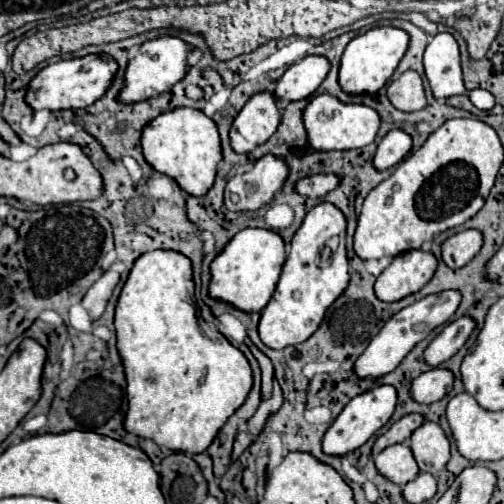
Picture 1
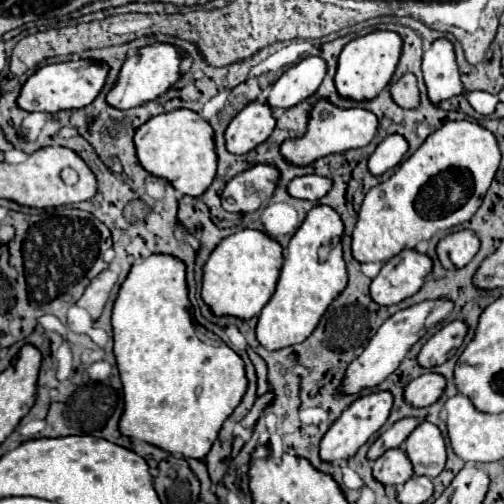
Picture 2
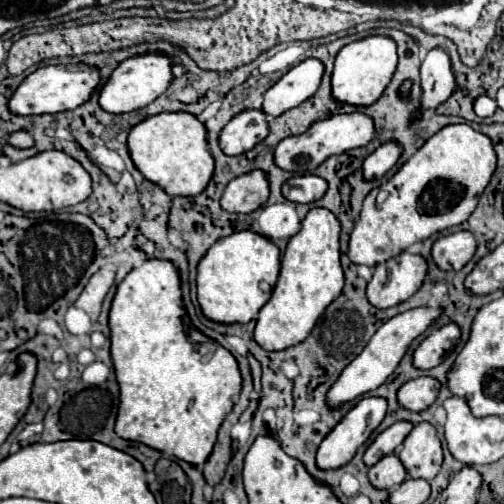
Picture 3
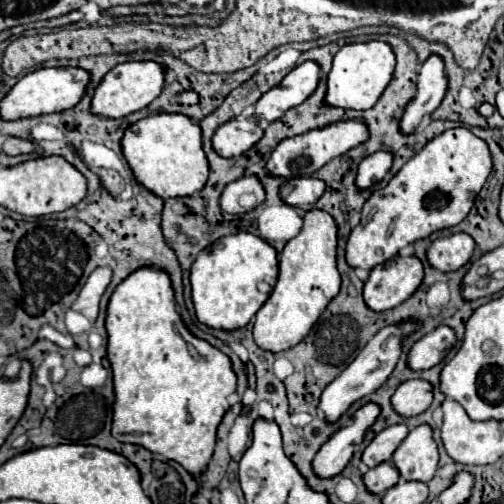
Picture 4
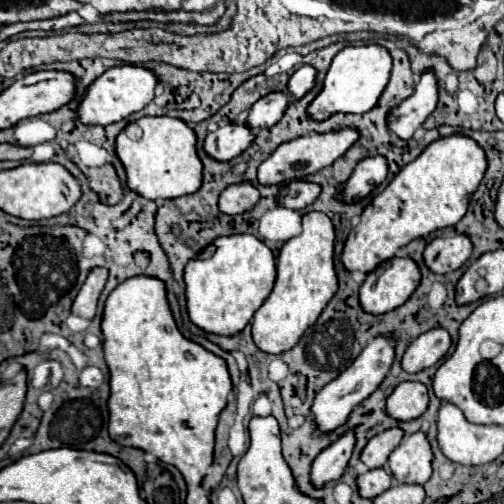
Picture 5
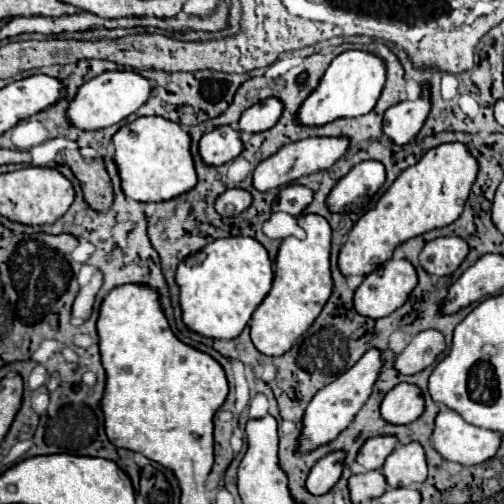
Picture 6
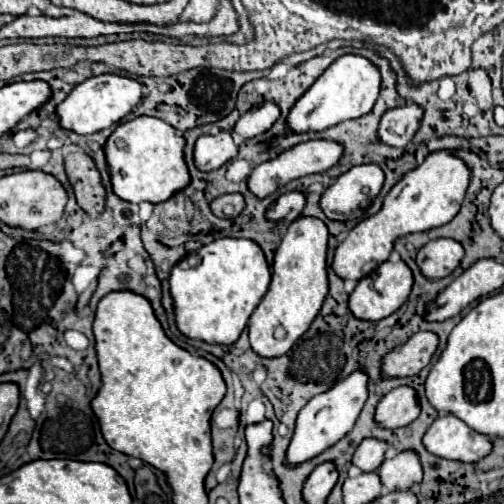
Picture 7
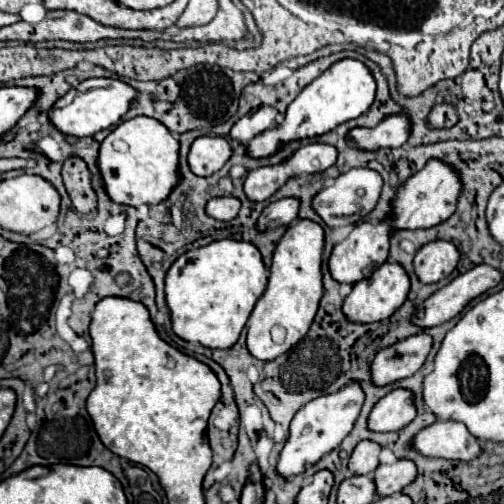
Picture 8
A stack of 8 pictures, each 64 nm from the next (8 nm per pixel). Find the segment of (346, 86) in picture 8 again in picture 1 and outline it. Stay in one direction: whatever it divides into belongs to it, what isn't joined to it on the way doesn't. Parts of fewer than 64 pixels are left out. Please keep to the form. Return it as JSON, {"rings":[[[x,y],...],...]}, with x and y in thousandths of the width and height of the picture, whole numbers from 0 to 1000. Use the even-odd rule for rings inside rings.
{"rings":[[[750,52],[706,71],[679,107],[675,151],[671,151],[679,179],[694,187],[750,183],[778,155],[782,139],[790,135],[798,111],[810,99],[810,87],[813,87],[810,63],[798,56],[782,56],[782,52]]]}

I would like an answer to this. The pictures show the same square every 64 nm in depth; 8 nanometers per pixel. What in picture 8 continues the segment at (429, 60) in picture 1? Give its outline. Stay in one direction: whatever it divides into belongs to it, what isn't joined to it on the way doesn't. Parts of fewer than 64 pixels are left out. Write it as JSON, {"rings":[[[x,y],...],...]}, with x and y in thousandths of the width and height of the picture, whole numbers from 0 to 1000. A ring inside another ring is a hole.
{"rings":[[[806,222],[766,230],[746,254],[702,254],[690,274],[722,298],[750,294],[790,294],[802,290],[813,274],[817,242]]]}

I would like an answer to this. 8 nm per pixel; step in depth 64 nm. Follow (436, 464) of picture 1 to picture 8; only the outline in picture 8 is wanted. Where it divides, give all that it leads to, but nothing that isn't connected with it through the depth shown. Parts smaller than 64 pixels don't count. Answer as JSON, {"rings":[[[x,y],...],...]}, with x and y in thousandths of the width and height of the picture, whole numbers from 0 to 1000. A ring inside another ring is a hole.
{"rings":[[[794,909],[782,921],[758,921],[742,933],[746,976],[758,984],[798,976],[802,964],[810,964],[825,952],[825,944],[829,944],[825,921],[810,909]]]}

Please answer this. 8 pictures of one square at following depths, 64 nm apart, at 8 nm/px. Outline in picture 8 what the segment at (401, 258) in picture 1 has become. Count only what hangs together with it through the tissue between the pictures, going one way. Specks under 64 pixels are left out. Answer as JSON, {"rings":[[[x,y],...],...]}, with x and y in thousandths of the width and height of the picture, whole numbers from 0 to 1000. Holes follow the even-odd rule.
{"rings":[[[762,520],[750,536],[742,536],[742,544],[734,552],[722,552],[702,563],[702,571],[687,587],[679,611],[683,611],[683,623],[690,627],[690,635],[698,635],[698,639],[722,639],[722,643],[754,639],[754,635],[774,631],[802,603],[810,575],[813,575],[810,540],[790,520],[782,520],[782,524]]]}

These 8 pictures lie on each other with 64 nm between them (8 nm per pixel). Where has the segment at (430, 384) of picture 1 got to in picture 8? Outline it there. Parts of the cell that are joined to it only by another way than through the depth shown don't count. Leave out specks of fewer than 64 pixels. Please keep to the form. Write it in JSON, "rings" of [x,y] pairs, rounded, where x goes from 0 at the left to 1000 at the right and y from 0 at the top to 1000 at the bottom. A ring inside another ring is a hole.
{"rings":[[[786,770],[746,798],[734,817],[730,845],[746,857],[782,857],[810,845],[825,829],[821,786],[813,774]]]}

